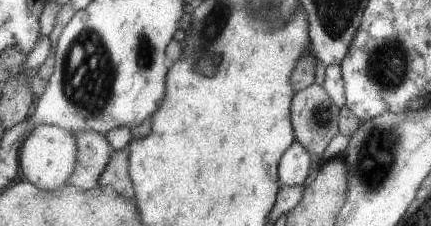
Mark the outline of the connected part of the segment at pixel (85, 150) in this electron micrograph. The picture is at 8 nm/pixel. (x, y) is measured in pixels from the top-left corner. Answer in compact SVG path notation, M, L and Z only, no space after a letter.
M78 131L72 134L76 139L78 153L77 165L68 183L86 191L97 185L97 179L108 165L112 150L100 133Z

